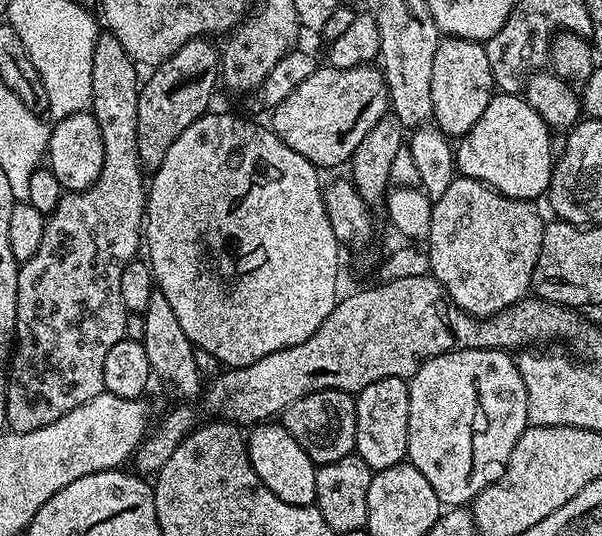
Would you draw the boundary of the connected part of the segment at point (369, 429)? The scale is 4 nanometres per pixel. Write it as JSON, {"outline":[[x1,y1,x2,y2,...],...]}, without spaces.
{"outline":[[385,377,381,381,373,381,365,385,355,395,357,409,357,437,355,438,354,454,358,455,365,465,371,467,372,472,389,469,393,465,407,459,407,434,409,433,409,383,401,377]]}

